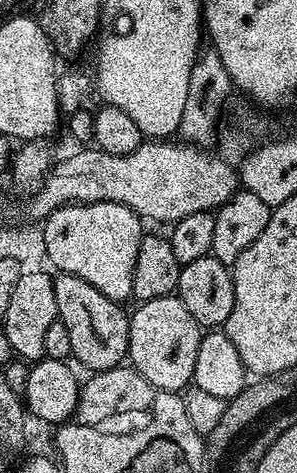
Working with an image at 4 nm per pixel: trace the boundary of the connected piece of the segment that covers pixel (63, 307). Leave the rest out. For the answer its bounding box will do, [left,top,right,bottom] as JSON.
[54,273,128,373]

